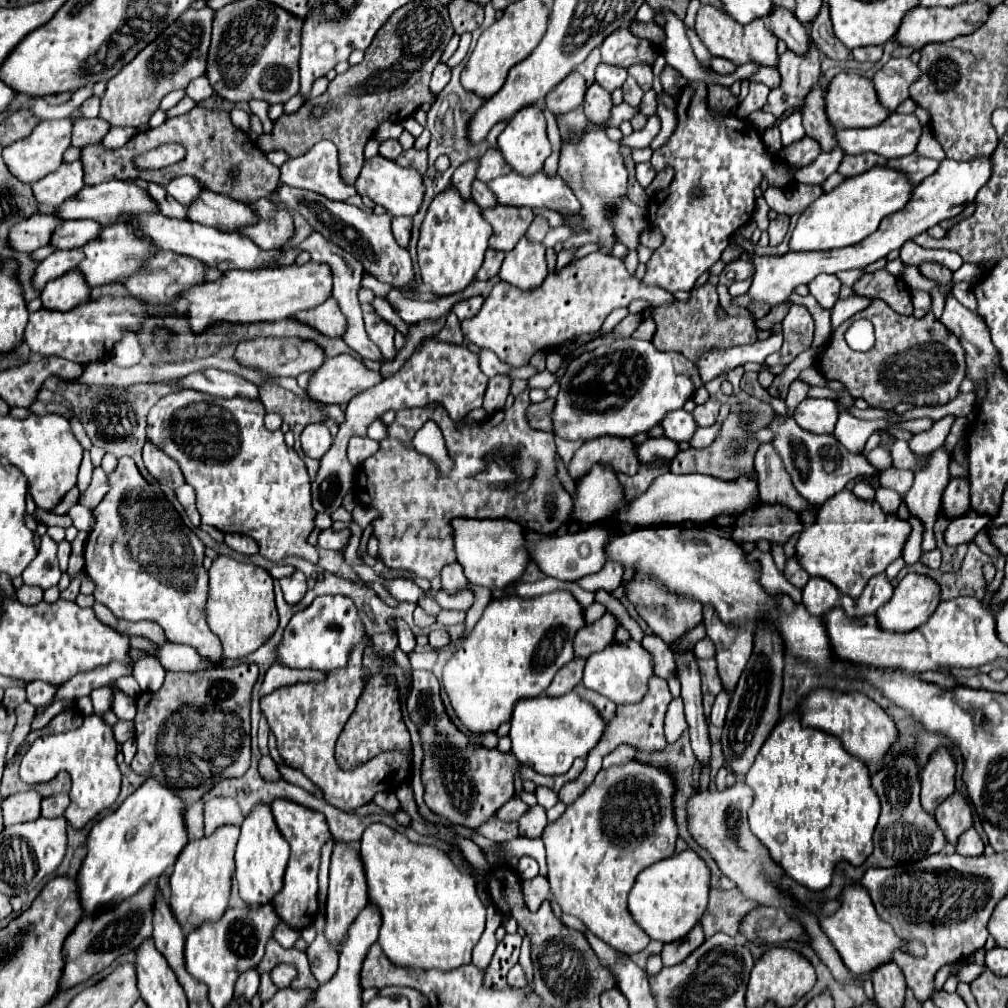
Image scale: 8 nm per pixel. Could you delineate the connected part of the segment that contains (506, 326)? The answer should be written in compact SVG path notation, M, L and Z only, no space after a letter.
M592 252L582 260L570 262L560 274L548 274L544 284L532 292L498 282L478 314L472 320L462 322L462 332L471 343L488 347L502 362L518 368L528 364L530 356L538 350L548 346L554 348L570 338L600 330L614 308L628 306L636 298L644 298L652 306L674 300L674 296L660 286L642 286L638 278L628 274L622 260Z

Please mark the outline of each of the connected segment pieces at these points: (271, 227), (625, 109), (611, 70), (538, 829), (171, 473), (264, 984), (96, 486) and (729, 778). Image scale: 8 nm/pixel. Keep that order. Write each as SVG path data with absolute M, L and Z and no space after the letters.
M270 198L248 202L248 206L258 214L258 222L242 228L240 234L254 240L254 244L262 250L282 250L294 236L292 212L278 206Z
M622 102L619 105L614 105L612 107L612 118L608 121L606 126L594 126L592 122L587 125L588 129L605 129L606 127L619 127L624 121L630 121L630 118L639 111L639 107L632 107L626 102Z
M600 64L596 68L596 82L608 90L608 92L614 92L616 88L620 88L626 80L626 70L618 68L618 66L608 66L608 64Z
M534 806L518 820L518 832L524 838L540 838L546 824L546 810L542 806Z
M146 442L146 446L142 448L142 460L152 478L156 478L160 484L170 486L172 490L184 484L180 466L152 442Z
M262 974L262 982L260 982L260 990L258 990L258 996L262 998L262 1002L270 1000L270 998L274 996L274 992L276 992L276 990L278 990L278 988L274 986L274 982L272 982L270 974Z
M98 466L98 468L94 470L90 488L80 496L80 504L84 504L84 506L88 506L90 510L94 510L94 506L98 506L98 502L100 502L100 500L104 498L104 494L110 490L106 478L108 478L108 476L106 476L104 470Z
M720 768L718 778L716 778L716 786L718 786L718 790L726 790L726 788L730 788L734 782L736 782L736 776L732 776L726 768Z

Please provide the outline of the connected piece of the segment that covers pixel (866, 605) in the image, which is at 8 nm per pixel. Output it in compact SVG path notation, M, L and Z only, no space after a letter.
M876 574L874 578L870 578L870 582L866 584L860 598L854 600L854 598L842 596L840 606L852 618L862 618L862 616L868 616L868 614L876 614L876 610L890 600L892 590L894 588L892 588L890 580L886 578L886 574Z

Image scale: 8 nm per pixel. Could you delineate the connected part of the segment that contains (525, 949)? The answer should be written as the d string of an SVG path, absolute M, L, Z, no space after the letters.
M526 936L522 942L522 952L520 952L520 964L526 972L526 978L532 980L532 962L530 962L530 938Z

